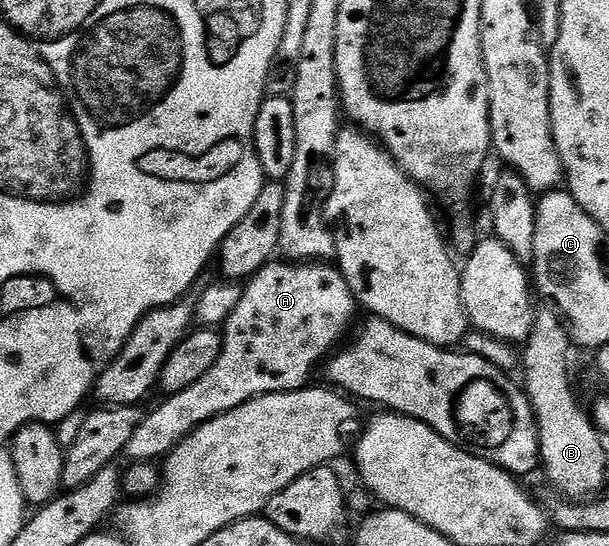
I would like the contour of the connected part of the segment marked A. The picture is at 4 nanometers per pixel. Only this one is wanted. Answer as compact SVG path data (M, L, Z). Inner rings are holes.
M322 261L278 262L265 263L253 277L245 280L240 301L224 325L222 348L216 365L212 365L212 369L208 369L208 373L204 373L196 385L188 385L188 389L163 398L163 403L151 415L149 412L143 418L136 433L132 433L132 441L128 441L126 446L125 454L131 455L131 460L161 460L184 436L226 411L236 409L261 395L302 390L313 380L310 378L314 370L317 367L319 370L327 356L347 338L346 330L354 319L356 300L337 266Z

